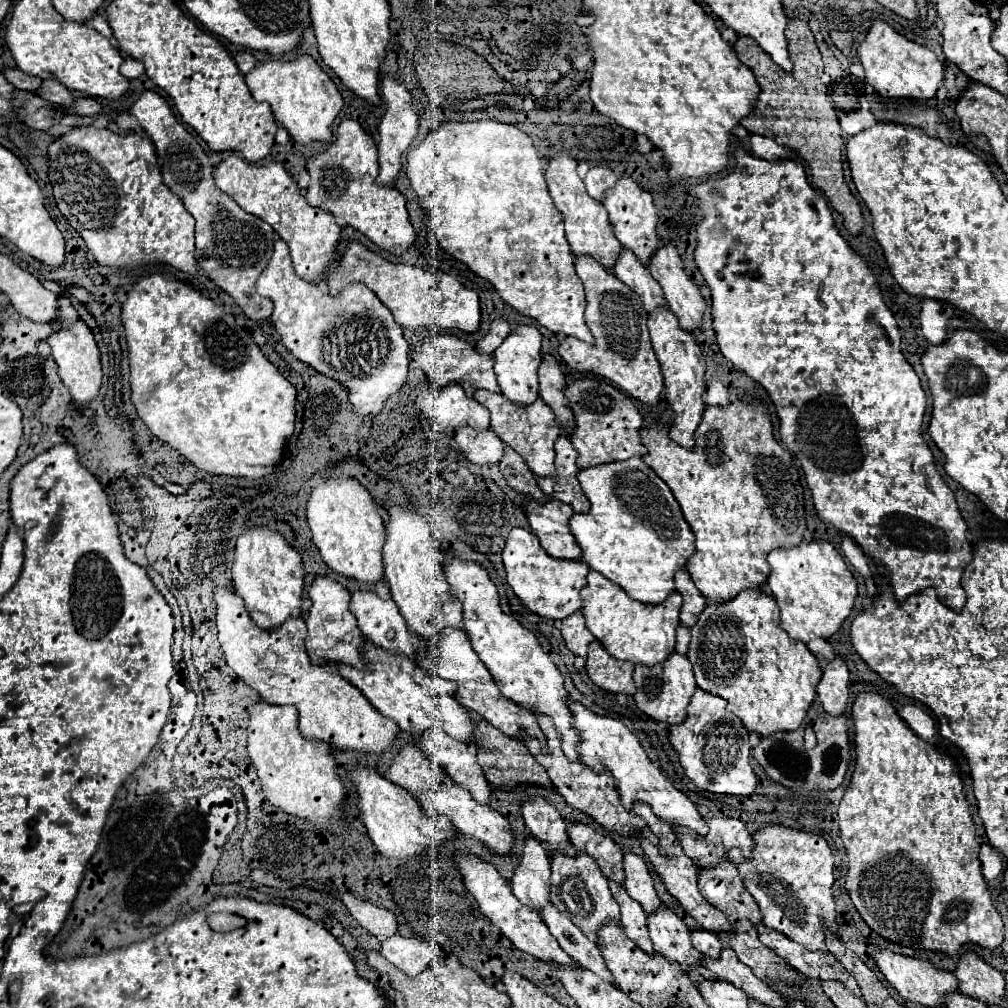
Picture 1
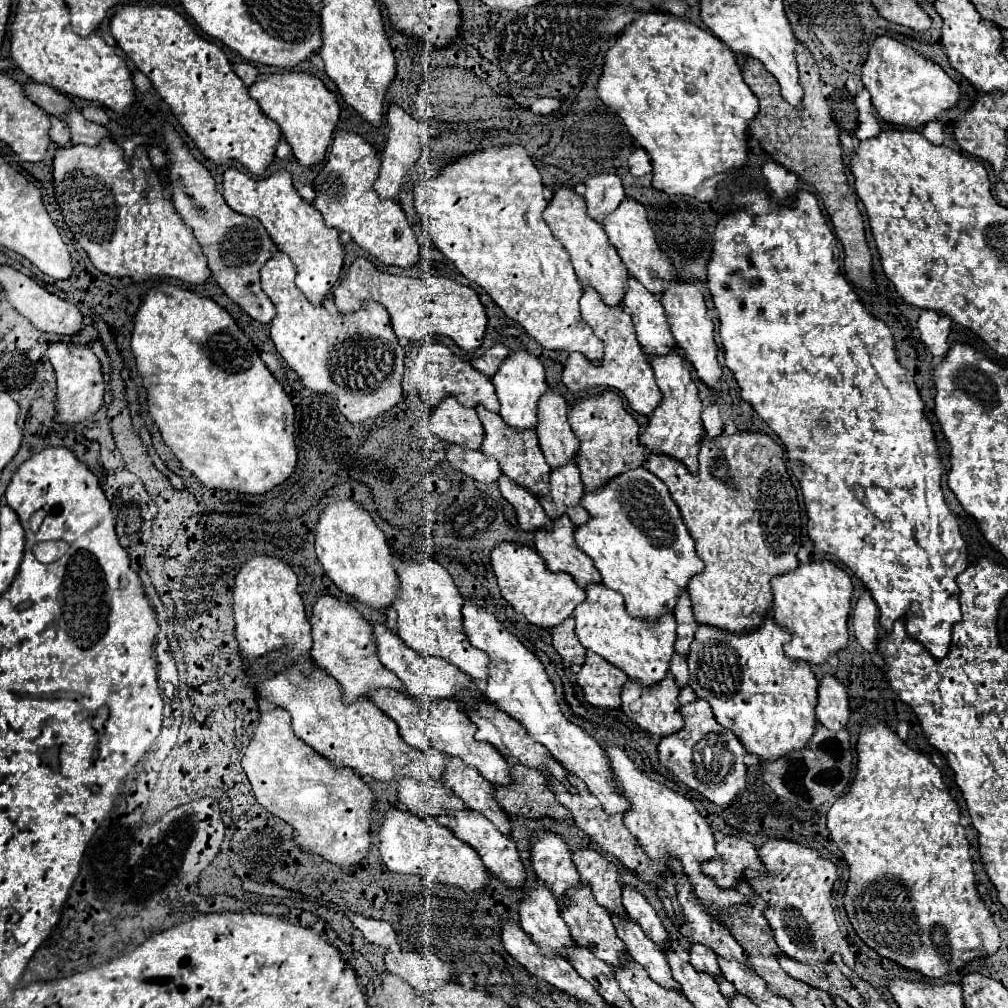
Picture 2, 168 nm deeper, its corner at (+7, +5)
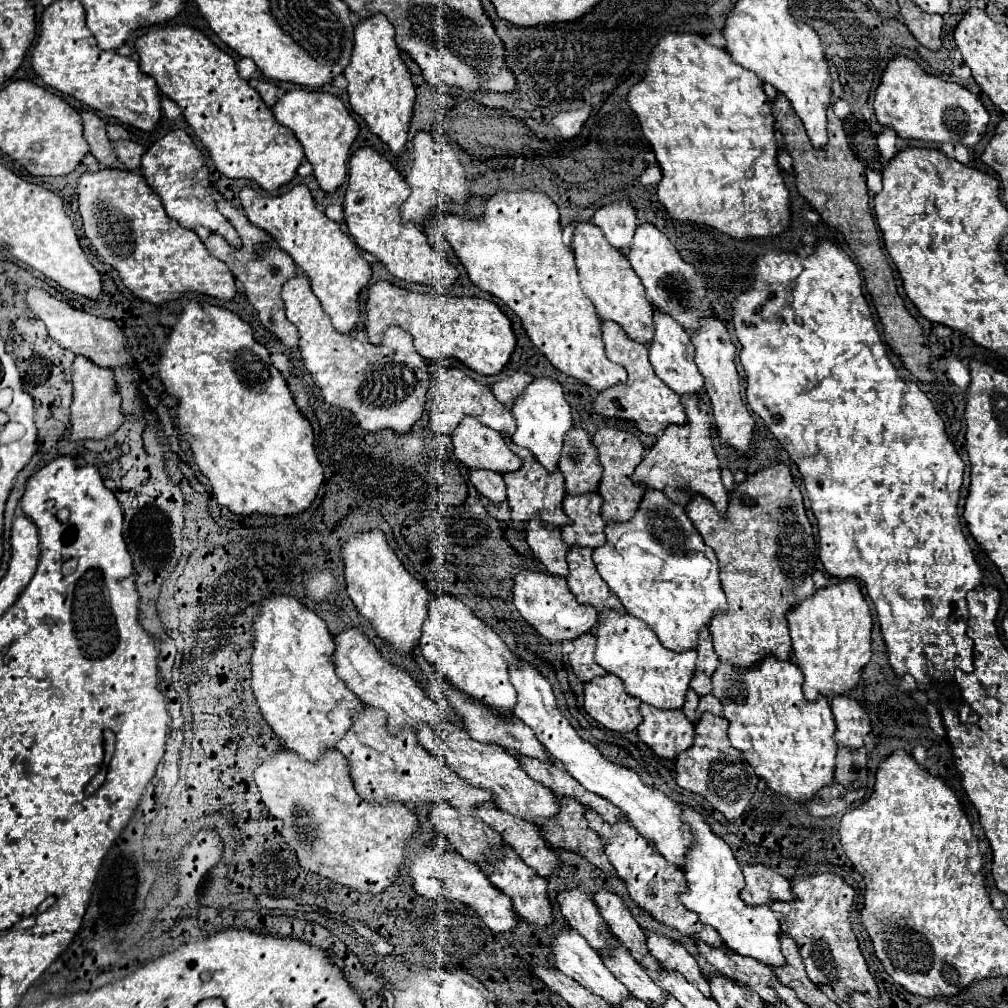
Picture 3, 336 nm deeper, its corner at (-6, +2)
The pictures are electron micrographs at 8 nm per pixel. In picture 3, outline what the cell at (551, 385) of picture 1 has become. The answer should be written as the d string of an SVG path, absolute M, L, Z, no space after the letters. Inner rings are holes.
M571 428L567 432L559 470L565 476L567 494L577 496L597 492L601 480L601 464L597 460L597 450L591 444L591 438L583 430Z

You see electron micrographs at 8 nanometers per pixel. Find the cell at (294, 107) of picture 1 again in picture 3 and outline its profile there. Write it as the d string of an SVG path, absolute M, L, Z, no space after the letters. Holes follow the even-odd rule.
M291 90L273 106L273 116L279 124L293 130L301 146L305 148L305 156L313 166L313 174L323 192L333 194L347 176L347 160L349 150L359 134L357 122L351 118L343 102L327 92L307 92L307 90Z

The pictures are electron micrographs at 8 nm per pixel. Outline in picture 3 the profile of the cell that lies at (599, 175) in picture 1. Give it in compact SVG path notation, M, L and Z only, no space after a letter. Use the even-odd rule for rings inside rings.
M619 200L615 204L599 208L593 216L593 224L601 228L603 236L615 250L627 252L639 222L633 206L627 200Z

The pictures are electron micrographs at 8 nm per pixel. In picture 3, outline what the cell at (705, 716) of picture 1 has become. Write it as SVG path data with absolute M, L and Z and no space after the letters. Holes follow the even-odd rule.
M709 712L695 724L695 744L677 756L675 780L681 788L701 794L727 820L735 820L745 812L759 782L755 770L745 764L745 756L729 744L727 720Z

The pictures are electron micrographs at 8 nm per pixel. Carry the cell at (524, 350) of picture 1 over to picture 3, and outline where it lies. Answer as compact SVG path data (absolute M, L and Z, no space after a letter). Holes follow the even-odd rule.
M547 378L533 380L525 388L525 392L515 400L515 404L511 408L511 414L517 420L517 430L511 436L511 442L521 446L521 448L531 450L533 456L537 458L537 462L541 466L545 466L545 470L555 472L559 468L563 438L569 432L569 428L573 426L571 406L567 404L567 400L563 396L563 388L559 386L559 382L547 380Z

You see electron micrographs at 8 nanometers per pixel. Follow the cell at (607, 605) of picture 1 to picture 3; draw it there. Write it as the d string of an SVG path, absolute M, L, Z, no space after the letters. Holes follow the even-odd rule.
M603 612L595 626L597 650L595 662L609 674L615 674L623 680L625 692L639 698L645 704L651 704L659 710L679 710L685 704L689 682L693 678L693 668L697 652L673 652L661 646L657 636L649 630L643 620L637 620L629 614Z

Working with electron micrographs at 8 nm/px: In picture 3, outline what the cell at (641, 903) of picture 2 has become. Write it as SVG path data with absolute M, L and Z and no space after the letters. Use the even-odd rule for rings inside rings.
M647 932L647 948L649 948L651 956L663 968L681 972L681 976L685 976L685 980L689 980L693 986L697 986L701 990L701 994L705 994L705 998L711 998L709 982L699 972L695 958L679 942L673 942L673 940L669 940L661 934L655 934L655 932Z

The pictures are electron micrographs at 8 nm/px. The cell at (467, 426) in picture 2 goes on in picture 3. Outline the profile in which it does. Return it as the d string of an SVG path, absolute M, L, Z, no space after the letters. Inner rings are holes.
M467 416L453 434L453 454L467 468L493 470L497 474L521 468L521 458L509 448L503 436Z

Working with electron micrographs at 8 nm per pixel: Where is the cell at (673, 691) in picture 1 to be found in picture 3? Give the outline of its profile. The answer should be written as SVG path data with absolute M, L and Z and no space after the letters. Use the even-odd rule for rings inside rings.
M641 704L643 722L637 728L641 742L645 742L659 758L673 760L679 752L693 746L695 726L685 718L683 710L667 712L649 704Z

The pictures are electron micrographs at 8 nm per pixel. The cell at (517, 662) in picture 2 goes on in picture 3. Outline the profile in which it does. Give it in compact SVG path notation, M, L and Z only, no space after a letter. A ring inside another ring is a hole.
M519 660L517 666L509 668L509 674L517 690L517 706L513 712L519 720L523 720L535 732L537 740L543 744L549 756L553 756L553 760L563 770L567 770L583 788L603 796L605 800L621 808L627 814L629 822L637 828L637 832L643 834L665 860L669 860L671 864L683 870L685 856L693 842L693 834L689 824L681 820L681 806L673 802L671 798L667 798L657 788L645 786L635 770L609 762L593 744L581 740L577 732L573 730L573 726L567 722L567 718L557 710L555 694L551 692L549 682L537 672L533 664Z

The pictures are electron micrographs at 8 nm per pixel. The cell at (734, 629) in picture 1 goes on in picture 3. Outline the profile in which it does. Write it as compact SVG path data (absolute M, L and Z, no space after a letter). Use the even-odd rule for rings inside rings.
M767 656L761 664L755 664L753 668L735 668L731 664L719 664L717 672L713 674L713 696L717 696L723 704L733 748L745 752L749 764L755 768L755 774L765 780L773 792L787 796L797 804L809 802L811 798L815 798L817 790L833 784L837 754L837 742L833 738L835 720L831 714L829 700L819 698L817 702L807 702L801 684L801 668L791 664L789 660L781 662L773 656Z

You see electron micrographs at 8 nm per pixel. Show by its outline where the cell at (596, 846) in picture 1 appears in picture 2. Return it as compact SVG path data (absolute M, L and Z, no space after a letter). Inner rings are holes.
M594 849L574 851L572 861L580 873L580 881L590 883L596 901L610 913L624 915L624 907L620 901L622 887L618 883L618 867L610 863L604 853Z

